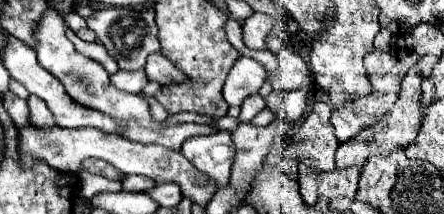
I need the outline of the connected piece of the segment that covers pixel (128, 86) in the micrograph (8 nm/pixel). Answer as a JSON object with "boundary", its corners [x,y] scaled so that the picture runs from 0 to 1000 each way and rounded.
{"boundary":[[[324,327],[311,336],[261,336],[248,355],[248,383],[275,421],[275,430],[293,430],[293,439],[315,439],[324,421],[324,402],[333,393]]]}

